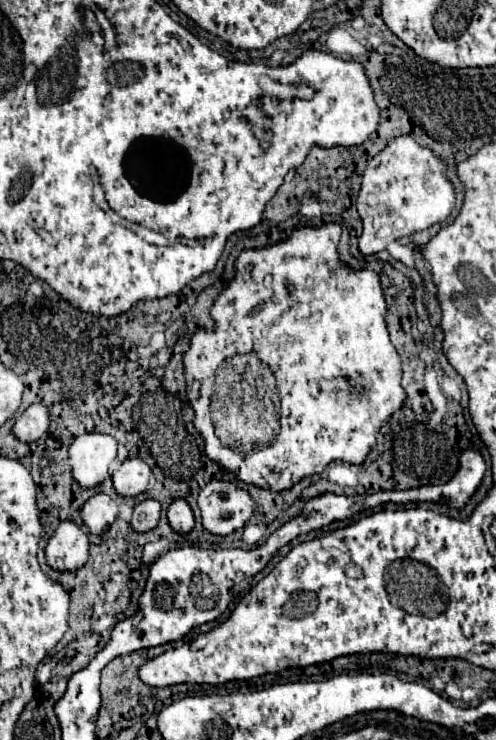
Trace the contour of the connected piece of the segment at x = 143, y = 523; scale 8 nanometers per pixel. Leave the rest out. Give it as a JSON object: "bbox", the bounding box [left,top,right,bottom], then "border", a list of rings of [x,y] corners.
{"bbox":[131,500,161,532],"border":[[[145,500],[135,506],[131,526],[135,532],[149,532],[159,524],[161,518],[161,504],[157,500]]]}

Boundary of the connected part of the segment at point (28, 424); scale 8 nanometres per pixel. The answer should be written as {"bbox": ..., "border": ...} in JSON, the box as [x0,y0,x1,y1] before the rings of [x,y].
{"bbox":[13,404,49,442],"border":[[[43,404],[29,406],[13,424],[13,434],[21,442],[39,440],[49,426],[49,412]]]}

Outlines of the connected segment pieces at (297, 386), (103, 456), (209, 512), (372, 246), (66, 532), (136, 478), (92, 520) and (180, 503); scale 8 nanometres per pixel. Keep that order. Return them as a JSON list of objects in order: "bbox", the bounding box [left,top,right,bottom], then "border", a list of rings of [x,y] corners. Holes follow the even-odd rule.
[{"bbox":[183,224,405,492],"border":[[[323,224],[315,228],[297,226],[289,238],[277,242],[275,246],[261,250],[243,250],[235,260],[235,280],[231,280],[229,286],[217,294],[209,310],[215,320],[215,330],[207,332],[203,328],[191,336],[191,344],[183,356],[185,376],[201,382],[199,398],[193,404],[193,424],[205,440],[207,458],[217,462],[223,470],[235,474],[241,482],[269,488],[271,492],[283,492],[295,486],[301,478],[323,472],[325,466],[335,460],[363,464],[377,442],[379,428],[405,402],[405,390],[401,386],[401,356],[389,340],[385,322],[387,306],[379,274],[373,270],[357,270],[345,266],[339,260],[337,252],[339,238],[339,224]],[[237,352],[251,352],[271,366],[281,398],[281,432],[277,440],[269,448],[247,454],[245,458],[219,442],[213,432],[209,412],[215,370],[227,356],[233,356]],[[335,378],[347,380],[347,386],[331,392],[319,388],[321,380]]]},{"bbox":[69,434,117,488],"border":[[[107,434],[77,436],[69,448],[73,478],[81,488],[93,488],[109,476],[109,464],[117,456],[117,442]]]},{"bbox":[199,480,255,536],"border":[[[213,480],[199,492],[199,510],[207,532],[227,536],[251,518],[255,502],[249,492],[237,488],[235,482]]]},{"bbox":[357,134,455,254],"border":[[[409,134],[392,141],[369,160],[363,172],[361,192],[357,196],[357,210],[363,220],[359,250],[363,254],[377,254],[403,236],[447,220],[455,206],[455,186],[447,178],[447,162],[431,148],[419,146]]]},{"bbox":[45,522,89,572],"border":[[[61,522],[45,548],[47,566],[57,572],[75,572],[87,562],[87,556],[89,538],[83,530],[75,522]]]},{"bbox":[113,458,151,498],"border":[[[129,458],[125,460],[115,472],[113,472],[113,488],[119,496],[135,498],[147,490],[151,478],[151,468],[143,464],[139,458]]]},{"bbox":[81,494,119,536],"border":[[[95,494],[85,502],[81,510],[81,518],[91,534],[101,536],[115,522],[117,512],[119,512],[117,504],[107,494]]]},{"bbox":[167,500,193,534],"border":[[[173,500],[167,510],[167,518],[177,534],[187,534],[193,530],[193,512],[185,500]]]}]

